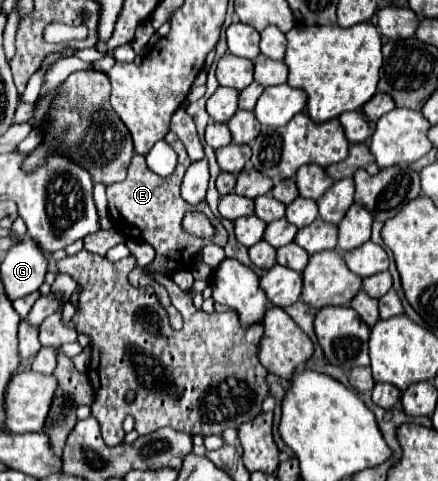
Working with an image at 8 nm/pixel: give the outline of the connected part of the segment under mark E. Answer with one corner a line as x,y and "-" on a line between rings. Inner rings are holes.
168,132
164,140
166,140
166,142
176,150
176,154
178,154
176,170
174,170
170,176
162,178
162,176
154,174
154,172
146,166
146,158
144,158
142,154
134,154
134,156
132,156
132,164
130,164
130,168
128,168
126,180
120,182
120,184
110,184
110,186
106,188
106,194
108,194
108,208
110,208
110,216
112,216
114,228
122,230
124,236
130,236
130,238
134,238
134,240
148,242
148,244
154,248
154,252
156,252
156,258
152,260
152,264
148,264
148,266
144,266
144,268
136,268
136,270
130,272
130,284
134,284
134,286
152,286
152,288
156,290
158,300
162,302
162,306
166,306
166,310
168,310
168,314
170,314
172,326
174,326
174,328
182,328
182,316
180,316
180,312
172,306
166,288
164,288
160,282
156,282
150,274
152,274
152,272
158,272
158,274
162,274
162,276
172,278
172,274
178,272
178,270
170,270
170,264
172,264
174,260
180,260
186,252
188,252
188,270
190,270
192,264
194,264
194,258
196,258
196,254
202,250
202,246
206,246
206,244
224,246
224,244
228,242
228,232
226,232
226,228
220,224
220,220
214,218
214,214
212,214
212,210
210,210
210,206
208,206
206,200
200,202
194,208
180,196
182,176
184,176
186,168
190,166
190,158
188,158
188,154
186,154
186,150
184,150
184,144
180,142
180,138
178,138
176,134
-
192,210
204,212
204,214
210,218
210,222
220,230
220,240
200,240
200,238
190,236
190,234
186,234
186,232
182,230
182,224
180,224
180,222
182,222
182,216
184,216
184,212

